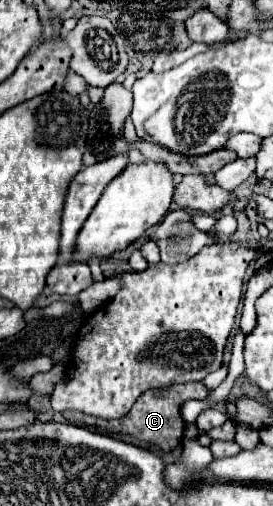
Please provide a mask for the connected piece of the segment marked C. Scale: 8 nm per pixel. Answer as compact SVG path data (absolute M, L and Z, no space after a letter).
M191 382L191 384L177 384L177 386L169 386L167 388L169 392L165 396L159 396L155 394L155 390L147 390L143 396L139 396L139 400L133 404L131 412L127 412L127 416L119 418L119 420L103 420L103 418L93 418L89 414L83 414L83 412L63 412L63 416L67 418L67 422L71 424L77 424L77 426L95 426L99 430L111 430L111 434L119 434L119 436L131 436L135 440L141 440L141 442L147 442L147 444L155 444L159 446L163 452L171 452L179 446L181 442L181 436L183 436L183 420L181 420L181 414L179 414L179 408L185 400L191 400L191 398L205 398L207 396L207 390L201 382Z

